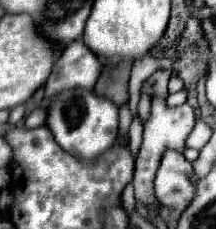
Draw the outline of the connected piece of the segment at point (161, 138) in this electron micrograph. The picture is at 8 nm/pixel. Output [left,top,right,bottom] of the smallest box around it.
[134,99,196,207]

